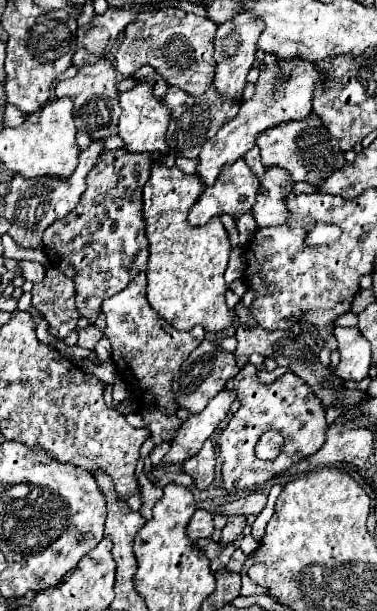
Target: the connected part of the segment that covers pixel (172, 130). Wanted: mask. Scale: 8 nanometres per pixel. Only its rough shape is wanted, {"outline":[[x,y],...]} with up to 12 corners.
{"outline":[[169,86],[167,144],[197,158],[239,104],[217,100],[215,88],[193,98]]}

